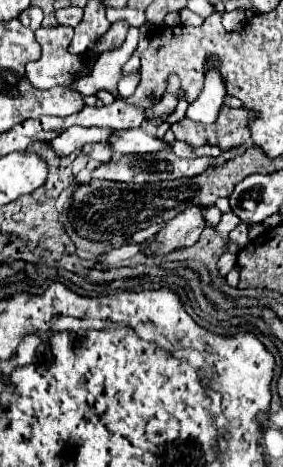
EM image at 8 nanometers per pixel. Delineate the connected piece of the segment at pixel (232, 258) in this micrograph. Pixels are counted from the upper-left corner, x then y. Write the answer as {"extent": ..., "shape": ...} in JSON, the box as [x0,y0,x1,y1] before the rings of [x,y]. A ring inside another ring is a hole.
{"extent":[218,252,237,278],"shape":[[[226,252],[223,254],[218,262],[218,278],[224,278],[227,276],[231,268],[236,264],[237,256]]]}

